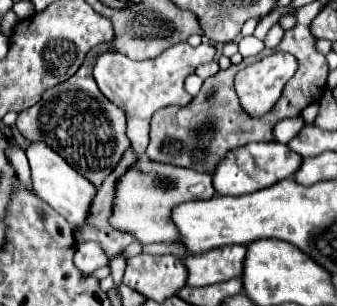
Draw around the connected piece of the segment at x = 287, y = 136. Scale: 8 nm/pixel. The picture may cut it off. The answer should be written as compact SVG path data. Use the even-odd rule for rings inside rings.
M295 116L295 118L283 118L275 124L273 128L273 140L279 142L279 144L287 144L295 134L299 134L299 130L303 128L303 118L301 116Z

